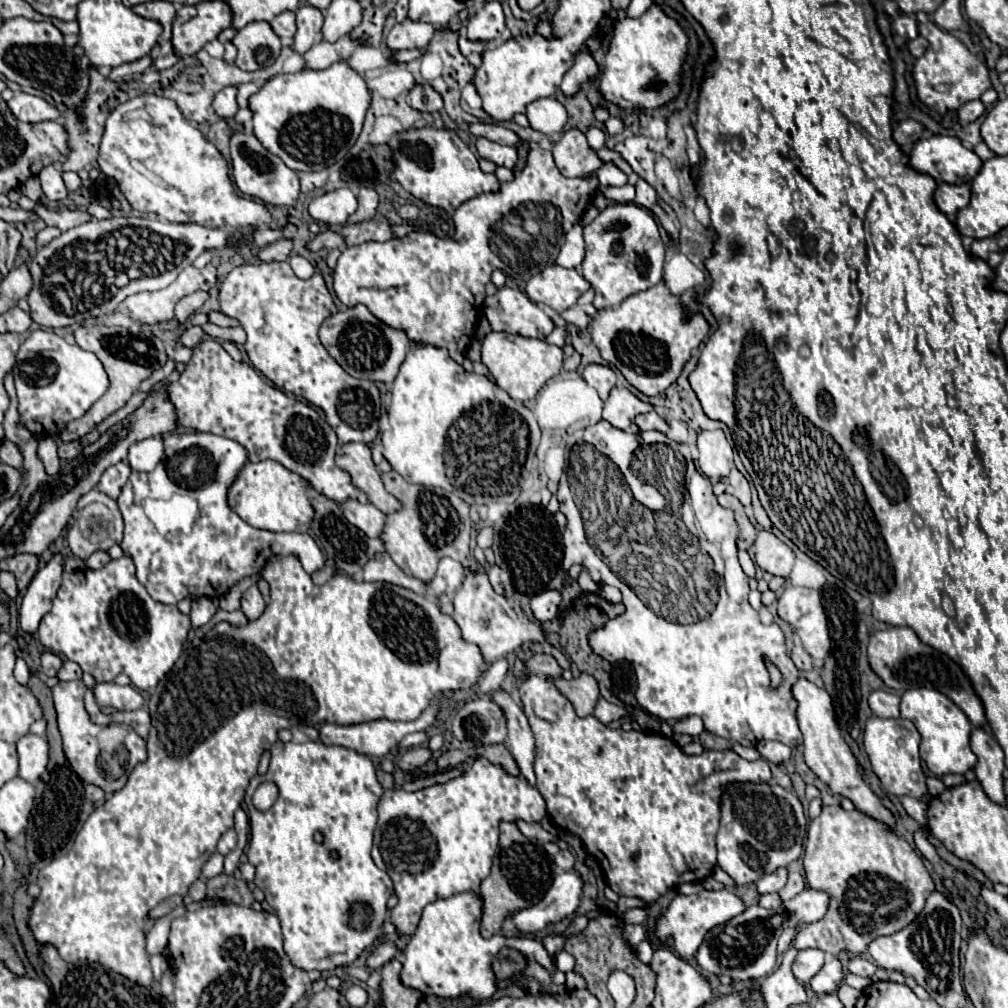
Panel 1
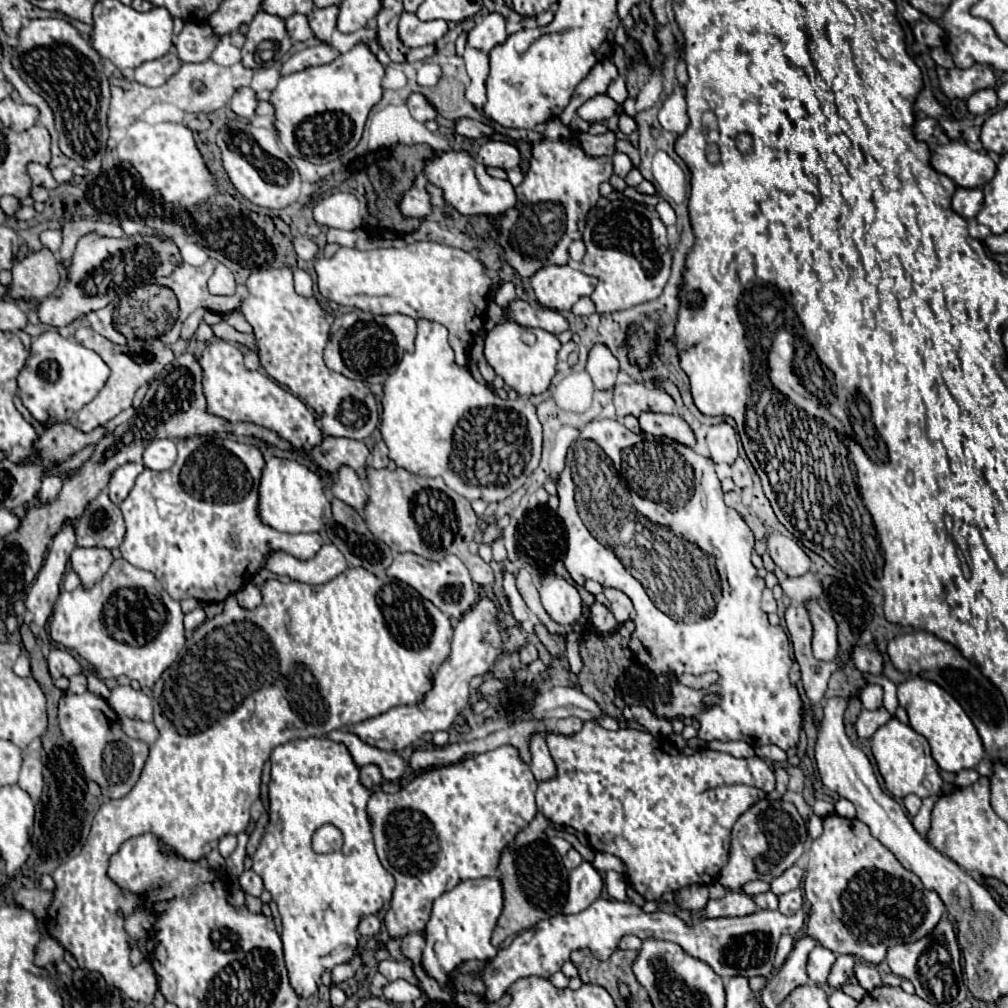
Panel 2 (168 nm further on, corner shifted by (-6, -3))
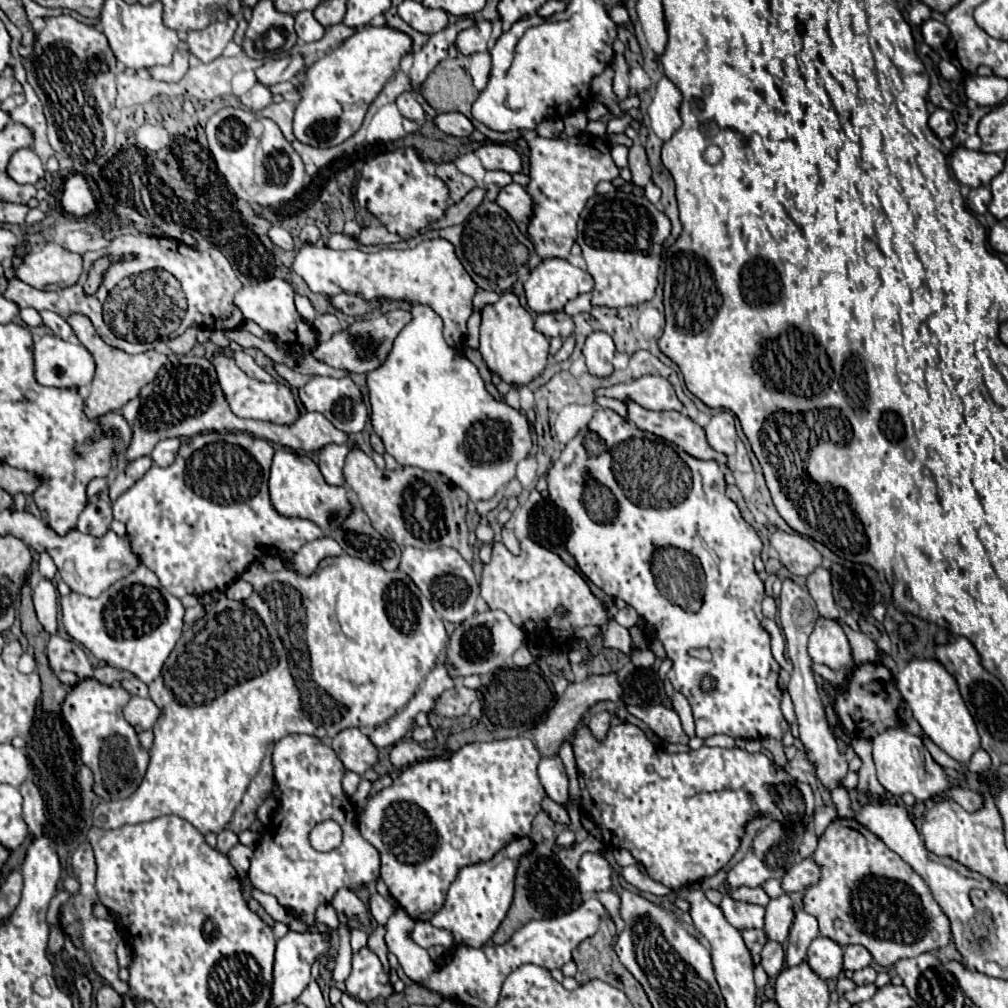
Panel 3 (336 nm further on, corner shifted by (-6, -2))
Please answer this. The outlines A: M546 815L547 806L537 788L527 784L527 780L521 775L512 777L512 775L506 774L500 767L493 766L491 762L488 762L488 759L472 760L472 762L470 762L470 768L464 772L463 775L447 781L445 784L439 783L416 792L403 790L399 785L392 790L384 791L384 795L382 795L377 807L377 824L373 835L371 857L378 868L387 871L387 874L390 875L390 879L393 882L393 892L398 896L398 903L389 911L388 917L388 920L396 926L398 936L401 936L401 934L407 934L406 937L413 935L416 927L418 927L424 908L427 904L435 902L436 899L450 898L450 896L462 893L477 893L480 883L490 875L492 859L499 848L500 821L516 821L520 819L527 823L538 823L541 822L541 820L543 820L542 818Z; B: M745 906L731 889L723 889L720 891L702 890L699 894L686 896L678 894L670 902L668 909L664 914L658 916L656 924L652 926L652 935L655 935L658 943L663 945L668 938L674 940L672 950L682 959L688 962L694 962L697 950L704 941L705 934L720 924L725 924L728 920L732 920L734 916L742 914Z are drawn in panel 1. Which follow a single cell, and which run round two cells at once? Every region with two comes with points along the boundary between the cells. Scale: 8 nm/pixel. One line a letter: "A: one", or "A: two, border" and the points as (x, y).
A: one
B: one

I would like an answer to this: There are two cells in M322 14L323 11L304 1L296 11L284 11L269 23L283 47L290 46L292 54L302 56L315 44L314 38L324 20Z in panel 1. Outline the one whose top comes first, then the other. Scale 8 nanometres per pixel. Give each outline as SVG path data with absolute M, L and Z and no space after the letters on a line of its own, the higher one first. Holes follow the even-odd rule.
M307 2L302 4L295 11L295 21L297 24L296 35L291 44L291 52L296 56L302 56L315 44L314 38L322 28L323 11L317 10Z
M284 11L275 16L269 23L272 31L280 37L283 47L289 47L293 44L297 29L295 11Z

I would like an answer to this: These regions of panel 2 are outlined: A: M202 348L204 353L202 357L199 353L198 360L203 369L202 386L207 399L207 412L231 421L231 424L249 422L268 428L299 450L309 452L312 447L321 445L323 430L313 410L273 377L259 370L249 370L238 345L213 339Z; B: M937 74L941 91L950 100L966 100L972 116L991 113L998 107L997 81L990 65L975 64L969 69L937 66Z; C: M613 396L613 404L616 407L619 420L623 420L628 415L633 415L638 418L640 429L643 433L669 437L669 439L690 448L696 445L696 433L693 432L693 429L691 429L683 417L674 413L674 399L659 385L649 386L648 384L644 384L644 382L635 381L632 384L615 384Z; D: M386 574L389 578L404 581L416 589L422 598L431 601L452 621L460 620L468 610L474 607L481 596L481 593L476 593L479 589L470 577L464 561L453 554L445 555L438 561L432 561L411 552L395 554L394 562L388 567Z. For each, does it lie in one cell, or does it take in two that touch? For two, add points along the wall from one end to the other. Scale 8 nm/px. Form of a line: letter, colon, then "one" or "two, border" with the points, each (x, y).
A: one
B: two, border (995, 87), (978, 88), (967, 100)
C: two, border (673, 413), (645, 410), (637, 417)
D: one

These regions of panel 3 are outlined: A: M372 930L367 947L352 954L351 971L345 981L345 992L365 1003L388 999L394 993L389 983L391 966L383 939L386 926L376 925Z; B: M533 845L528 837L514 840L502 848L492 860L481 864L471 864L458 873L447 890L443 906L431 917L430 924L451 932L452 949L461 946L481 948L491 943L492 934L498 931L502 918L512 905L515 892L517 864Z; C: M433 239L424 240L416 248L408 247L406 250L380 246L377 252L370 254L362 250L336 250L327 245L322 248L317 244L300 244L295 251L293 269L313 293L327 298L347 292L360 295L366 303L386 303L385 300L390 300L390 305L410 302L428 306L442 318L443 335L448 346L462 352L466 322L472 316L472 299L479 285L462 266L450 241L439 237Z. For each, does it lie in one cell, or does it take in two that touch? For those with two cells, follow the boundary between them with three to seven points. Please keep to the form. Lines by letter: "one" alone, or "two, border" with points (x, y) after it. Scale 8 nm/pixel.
A: two, border (367, 946), (378, 958), (382, 970), (387, 975)
B: one
C: one

